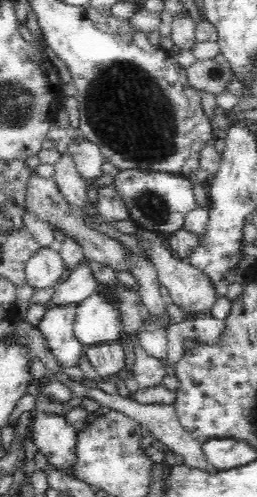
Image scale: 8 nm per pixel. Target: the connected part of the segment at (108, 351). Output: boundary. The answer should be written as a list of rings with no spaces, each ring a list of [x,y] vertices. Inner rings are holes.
[[[117,341],[108,345],[91,347],[85,355],[95,369],[96,377],[101,377],[101,379],[117,375],[125,367],[123,349]]]

